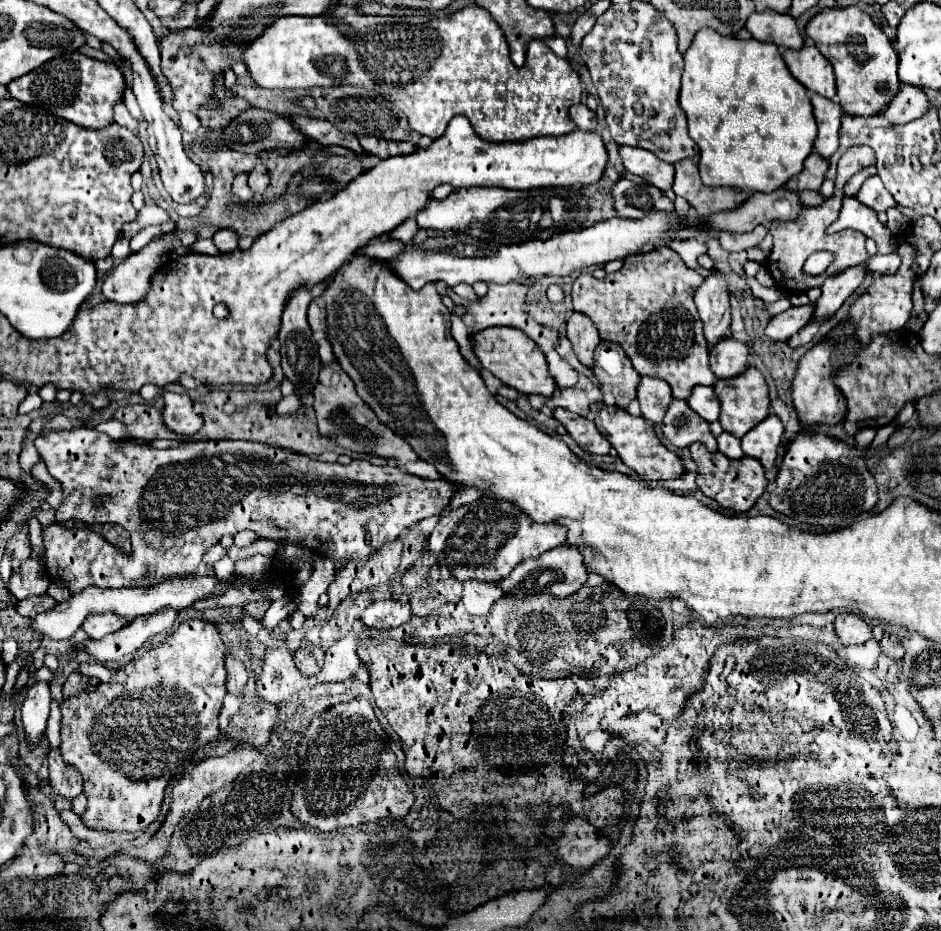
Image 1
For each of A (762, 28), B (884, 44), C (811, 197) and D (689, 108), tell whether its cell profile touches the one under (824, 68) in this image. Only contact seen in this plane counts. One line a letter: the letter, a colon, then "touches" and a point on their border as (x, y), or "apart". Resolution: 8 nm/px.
A: touches (793, 48)
B: touches (832, 69)
C: apart
D: touches (792, 74)

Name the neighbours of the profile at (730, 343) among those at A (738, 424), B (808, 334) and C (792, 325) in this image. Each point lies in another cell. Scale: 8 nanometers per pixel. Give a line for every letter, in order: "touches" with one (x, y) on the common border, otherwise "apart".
A: touches (735, 375)
B: apart
C: apart

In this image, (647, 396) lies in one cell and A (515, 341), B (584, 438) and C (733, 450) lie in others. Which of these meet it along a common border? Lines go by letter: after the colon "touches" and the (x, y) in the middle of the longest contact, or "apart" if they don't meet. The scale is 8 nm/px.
A: apart
B: apart
C: apart

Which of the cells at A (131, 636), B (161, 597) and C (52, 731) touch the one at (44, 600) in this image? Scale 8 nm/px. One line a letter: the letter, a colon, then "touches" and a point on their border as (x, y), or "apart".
A: apart
B: touches (43, 611)
C: apart

